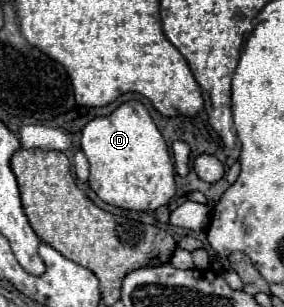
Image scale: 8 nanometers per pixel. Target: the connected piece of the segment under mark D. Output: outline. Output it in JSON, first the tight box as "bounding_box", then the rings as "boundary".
{"bounding_box":[81,101,175,211],"boundary":[[[127,101],[111,115],[89,121],[83,127],[81,147],[91,165],[89,185],[105,203],[131,211],[155,211],[175,195],[175,165],[165,139],[139,101]]]}

